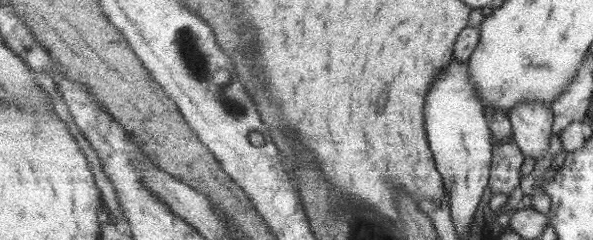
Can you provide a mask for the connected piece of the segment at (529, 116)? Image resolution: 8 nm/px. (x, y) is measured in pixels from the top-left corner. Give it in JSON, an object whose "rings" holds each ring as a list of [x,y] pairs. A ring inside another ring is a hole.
{"rings":[[[524,102],[510,114],[514,128],[514,141],[527,158],[539,160],[551,148],[554,137],[554,111],[551,105],[540,102]]]}

